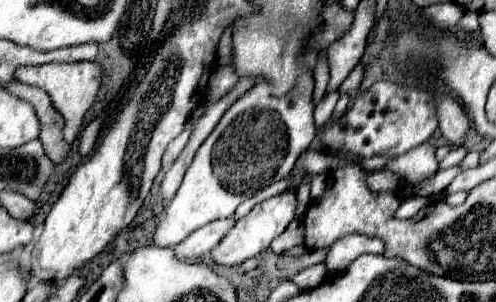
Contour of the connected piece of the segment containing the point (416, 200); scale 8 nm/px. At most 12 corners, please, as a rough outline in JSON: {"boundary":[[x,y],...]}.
{"boundary":[[409,196],[403,200],[397,218],[411,218],[429,204],[425,196]]}

